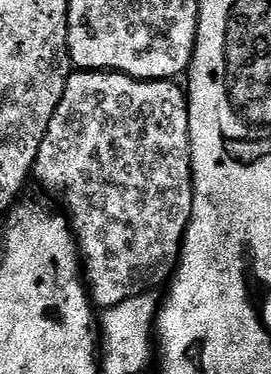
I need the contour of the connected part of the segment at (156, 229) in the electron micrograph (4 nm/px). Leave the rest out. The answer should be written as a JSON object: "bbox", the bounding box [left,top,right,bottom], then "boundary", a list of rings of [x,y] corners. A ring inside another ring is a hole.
{"bbox":[34,70,193,308],"boundary":[[[85,70],[72,73],[65,84],[65,96],[61,96],[61,104],[57,104],[57,112],[53,112],[53,120],[49,120],[49,128],[45,132],[45,140],[37,152],[34,181],[39,181],[51,194],[59,194],[63,201],[62,209],[71,224],[71,231],[79,243],[79,256],[85,271],[85,281],[96,307],[106,308],[121,304],[121,300],[129,300],[129,296],[137,296],[154,291],[155,286],[162,287],[174,275],[179,263],[179,252],[183,247],[183,233],[191,223],[193,212],[193,180],[191,179],[191,137],[189,136],[189,112],[187,111],[187,95],[182,85],[171,80],[146,82],[144,78],[130,78],[127,74],[116,74],[105,70]]]}

